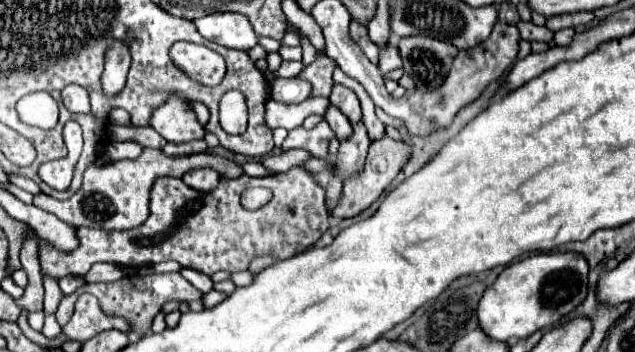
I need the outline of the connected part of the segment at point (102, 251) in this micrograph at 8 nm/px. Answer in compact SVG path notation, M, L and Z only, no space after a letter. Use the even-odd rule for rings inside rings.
M293 167L275 177L221 177L219 185L209 193L195 191L181 179L155 179L151 189L151 215L135 229L103 231L77 227L75 233L79 245L73 251L53 247L35 231L29 231L25 239L37 241L41 275L53 279L67 275L85 277L89 267L97 261L107 261L121 267L137 267L169 259L177 261L181 267L213 275L223 269L231 273L245 271L251 259L261 255L273 255L277 259L293 257L315 245L315 241L319 241L327 229L329 213L325 209L325 191L301 167ZM247 187L267 187L273 191L273 199L257 211L247 211L239 203L239 197Z

